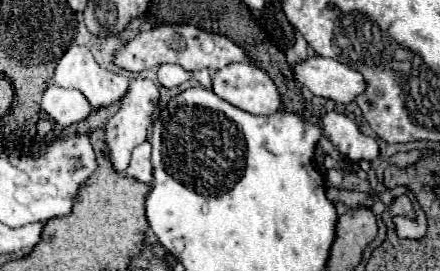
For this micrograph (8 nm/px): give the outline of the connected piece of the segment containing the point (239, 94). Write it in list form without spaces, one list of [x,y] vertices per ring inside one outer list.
[[[251,63],[227,65],[211,75],[213,91],[231,105],[253,113],[271,115],[281,107],[279,93],[265,71]]]

